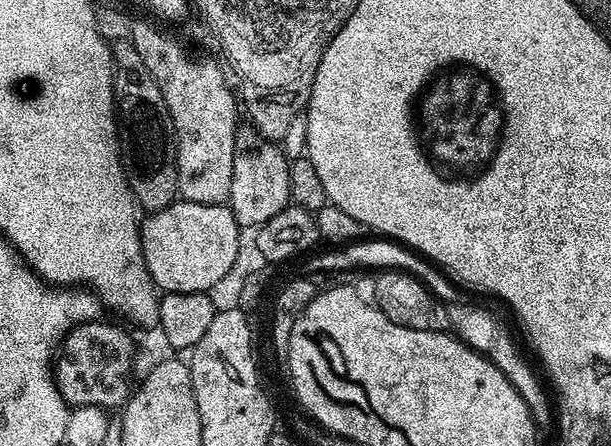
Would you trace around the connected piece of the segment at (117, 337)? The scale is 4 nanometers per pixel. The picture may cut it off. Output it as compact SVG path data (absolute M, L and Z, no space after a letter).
M95 320L72 327L56 351L52 363L54 383L67 406L98 406L110 412L125 406L132 393L132 371L136 357L134 342L118 326Z

